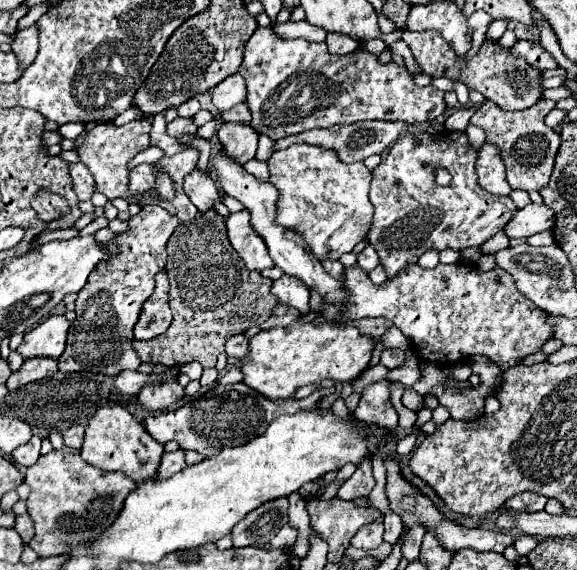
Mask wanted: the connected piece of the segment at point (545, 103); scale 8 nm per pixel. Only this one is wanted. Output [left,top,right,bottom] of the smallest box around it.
[470,99,560,193]

